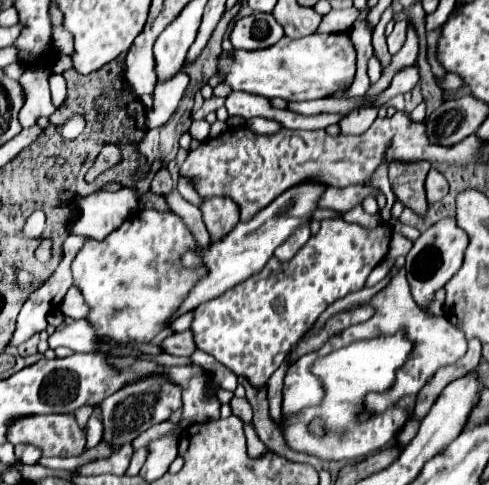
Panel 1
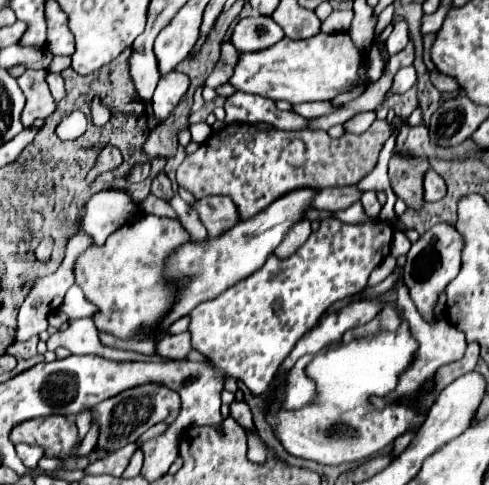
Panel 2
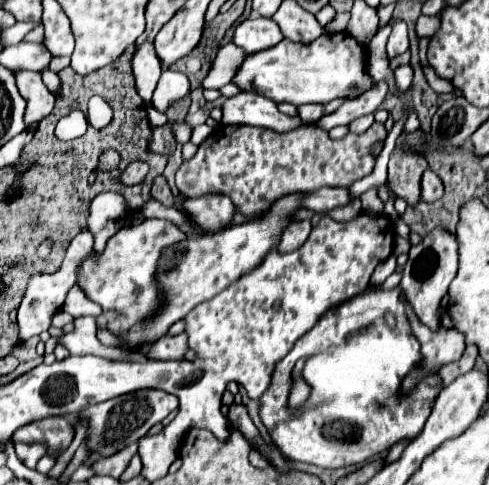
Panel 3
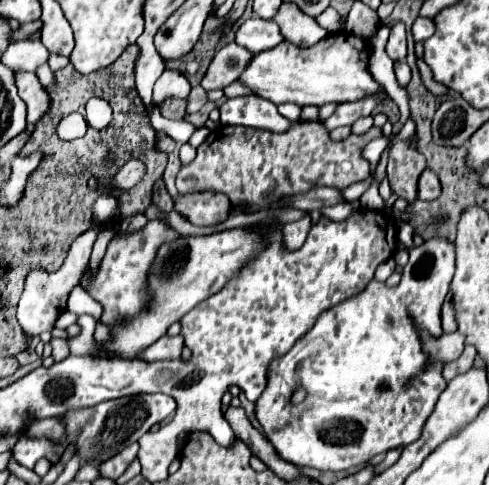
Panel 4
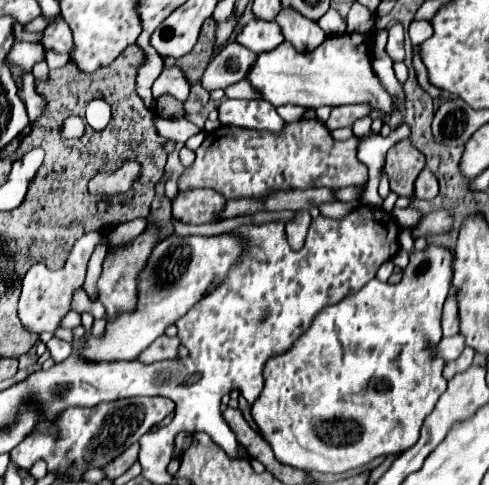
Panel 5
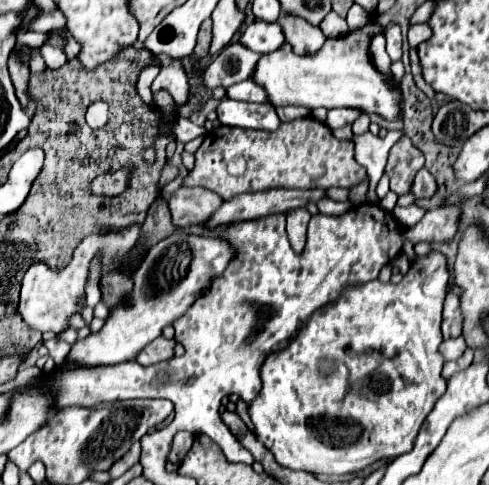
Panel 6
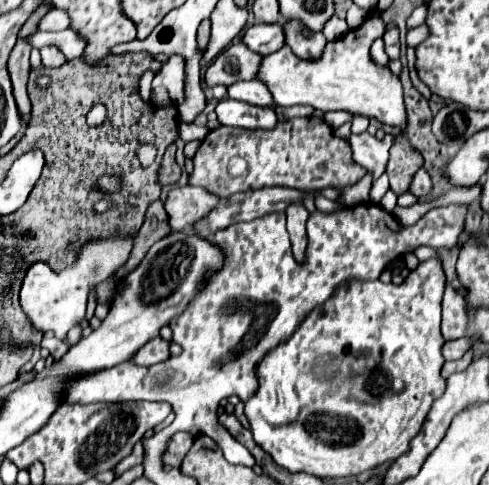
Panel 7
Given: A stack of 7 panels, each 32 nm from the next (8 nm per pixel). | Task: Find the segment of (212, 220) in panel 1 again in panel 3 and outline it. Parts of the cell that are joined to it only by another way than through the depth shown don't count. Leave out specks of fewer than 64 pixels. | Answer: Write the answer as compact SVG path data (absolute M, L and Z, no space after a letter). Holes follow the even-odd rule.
M204 194L198 198L184 198L182 210L190 216L190 220L208 232L218 232L228 226L236 208L232 200L224 194Z

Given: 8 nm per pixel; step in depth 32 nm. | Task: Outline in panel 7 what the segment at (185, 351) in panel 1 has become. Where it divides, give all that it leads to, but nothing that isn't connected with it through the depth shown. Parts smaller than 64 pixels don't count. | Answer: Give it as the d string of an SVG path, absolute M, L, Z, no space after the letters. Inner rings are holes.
M156 336L132 356L132 362L136 366L152 366L152 364L158 364L158 362L164 362L164 360L170 358L168 346L170 346L170 342L166 342L160 336Z

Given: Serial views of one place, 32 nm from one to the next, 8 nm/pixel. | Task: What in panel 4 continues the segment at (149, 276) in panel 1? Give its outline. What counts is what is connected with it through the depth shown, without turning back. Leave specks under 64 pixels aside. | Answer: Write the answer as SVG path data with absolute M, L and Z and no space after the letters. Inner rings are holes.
M150 220L140 232L118 236L118 238L110 240L98 274L92 280L88 280L88 276L84 276L84 280L82 280L82 288L94 300L98 300L102 304L104 314L100 320L106 326L114 326L124 316L134 316L146 308L148 298L150 298L148 290L146 290L146 274L154 262L156 250L160 244L164 244L168 240L176 240L176 238L178 238L178 232L174 228L170 228L168 222Z

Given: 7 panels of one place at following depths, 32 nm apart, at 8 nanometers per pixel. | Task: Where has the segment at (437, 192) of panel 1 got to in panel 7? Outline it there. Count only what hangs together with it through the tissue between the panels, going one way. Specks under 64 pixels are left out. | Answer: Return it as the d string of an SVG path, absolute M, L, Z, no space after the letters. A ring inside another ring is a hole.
M420 168L420 170L414 174L414 180L412 180L412 184L410 184L410 192L412 192L414 196L418 196L418 198L424 198L424 196L430 194L430 190L432 190L432 180L430 180L428 172L426 172L424 168Z

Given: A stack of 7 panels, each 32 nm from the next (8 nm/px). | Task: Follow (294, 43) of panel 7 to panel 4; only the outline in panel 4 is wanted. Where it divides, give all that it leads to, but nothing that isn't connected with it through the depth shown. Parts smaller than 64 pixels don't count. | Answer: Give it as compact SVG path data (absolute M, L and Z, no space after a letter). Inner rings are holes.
M282 4L278 14L274 16L274 22L280 26L284 38L298 48L310 48L312 44L320 42L324 34L328 34L324 28L318 26L314 18L300 12L296 4Z

